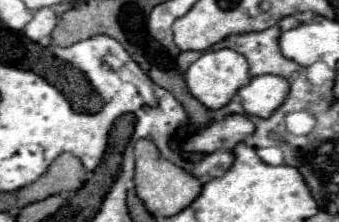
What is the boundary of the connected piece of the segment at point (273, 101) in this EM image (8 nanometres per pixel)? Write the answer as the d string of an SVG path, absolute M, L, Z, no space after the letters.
M257 75L237 91L241 97L241 105L247 115L255 117L271 117L271 113L285 101L285 91L289 91L289 83L277 75Z

